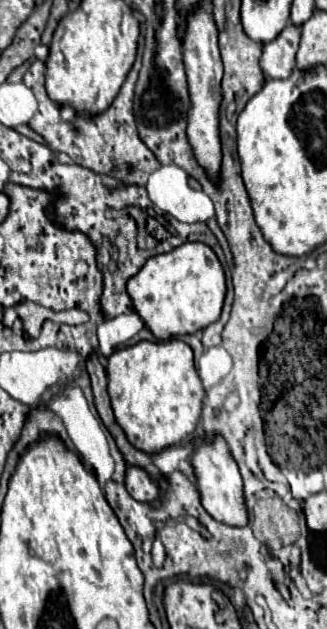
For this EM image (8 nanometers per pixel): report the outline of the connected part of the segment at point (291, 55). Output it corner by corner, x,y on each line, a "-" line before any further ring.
292,23
280,33
278,39
264,45
260,67
266,79
288,79
296,67
296,51
300,43
300,29

